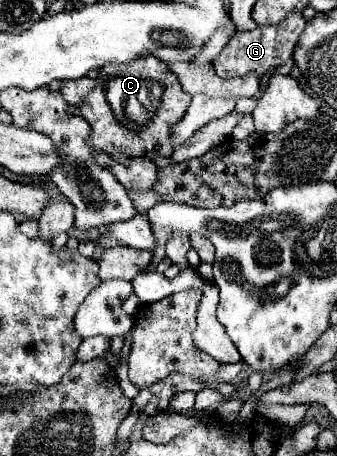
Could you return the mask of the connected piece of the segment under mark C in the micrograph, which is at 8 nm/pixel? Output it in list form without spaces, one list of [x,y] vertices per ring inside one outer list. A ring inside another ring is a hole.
[[[148,55],[126,65],[102,67],[96,87],[78,107],[78,115],[82,115],[92,127],[90,145],[112,159],[156,159],[172,155],[170,127],[180,121],[188,103],[190,95],[180,87],[176,73],[160,59]]]

